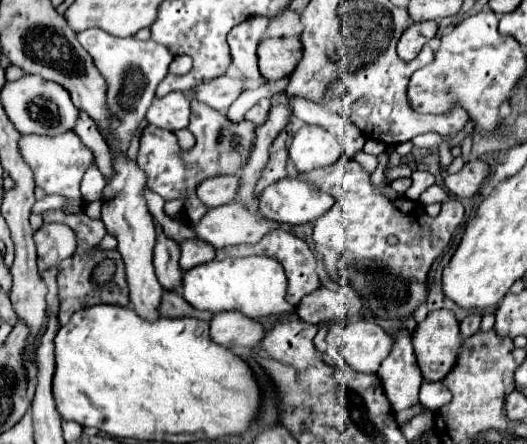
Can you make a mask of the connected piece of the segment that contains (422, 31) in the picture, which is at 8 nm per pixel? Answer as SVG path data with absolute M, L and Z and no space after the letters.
M421 21L421 23L413 23L399 39L397 43L397 55L403 61L411 61L419 55L421 47L433 39L437 33L437 21Z

